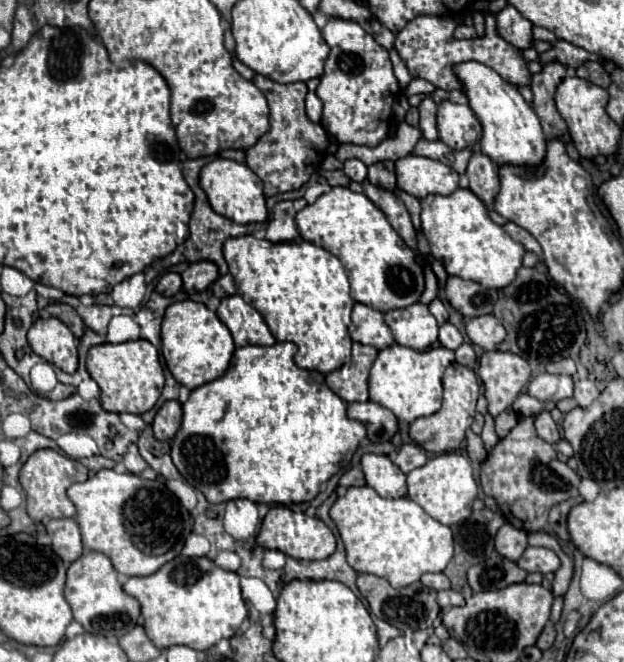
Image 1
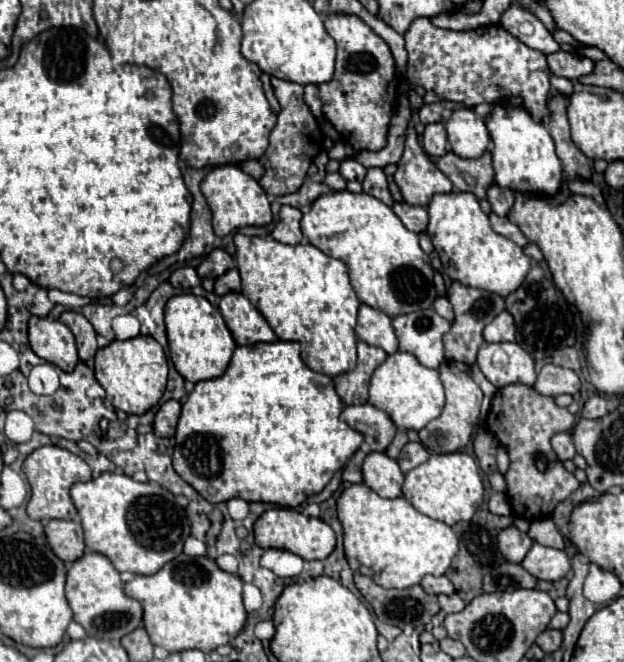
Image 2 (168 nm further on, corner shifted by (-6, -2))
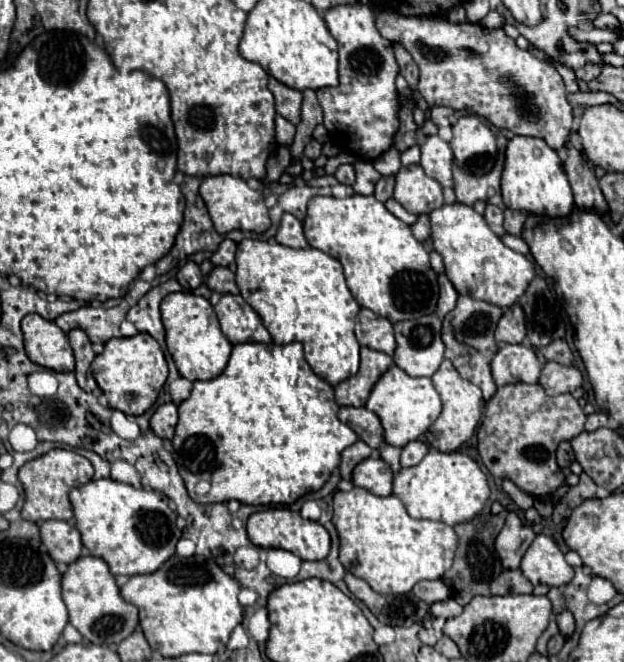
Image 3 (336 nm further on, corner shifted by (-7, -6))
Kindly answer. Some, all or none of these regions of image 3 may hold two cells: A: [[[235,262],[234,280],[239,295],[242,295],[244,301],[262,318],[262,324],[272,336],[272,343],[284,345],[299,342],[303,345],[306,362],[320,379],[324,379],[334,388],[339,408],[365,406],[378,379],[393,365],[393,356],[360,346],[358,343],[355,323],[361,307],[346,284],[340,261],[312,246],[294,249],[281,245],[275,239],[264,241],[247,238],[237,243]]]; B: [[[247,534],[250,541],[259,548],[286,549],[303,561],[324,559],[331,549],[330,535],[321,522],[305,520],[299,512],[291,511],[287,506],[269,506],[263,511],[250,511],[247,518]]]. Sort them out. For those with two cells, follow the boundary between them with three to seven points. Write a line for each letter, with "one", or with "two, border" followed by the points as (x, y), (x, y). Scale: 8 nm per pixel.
A: two, border (361, 346), (358, 353), (359, 362), (357, 370), (334, 388)
B: one

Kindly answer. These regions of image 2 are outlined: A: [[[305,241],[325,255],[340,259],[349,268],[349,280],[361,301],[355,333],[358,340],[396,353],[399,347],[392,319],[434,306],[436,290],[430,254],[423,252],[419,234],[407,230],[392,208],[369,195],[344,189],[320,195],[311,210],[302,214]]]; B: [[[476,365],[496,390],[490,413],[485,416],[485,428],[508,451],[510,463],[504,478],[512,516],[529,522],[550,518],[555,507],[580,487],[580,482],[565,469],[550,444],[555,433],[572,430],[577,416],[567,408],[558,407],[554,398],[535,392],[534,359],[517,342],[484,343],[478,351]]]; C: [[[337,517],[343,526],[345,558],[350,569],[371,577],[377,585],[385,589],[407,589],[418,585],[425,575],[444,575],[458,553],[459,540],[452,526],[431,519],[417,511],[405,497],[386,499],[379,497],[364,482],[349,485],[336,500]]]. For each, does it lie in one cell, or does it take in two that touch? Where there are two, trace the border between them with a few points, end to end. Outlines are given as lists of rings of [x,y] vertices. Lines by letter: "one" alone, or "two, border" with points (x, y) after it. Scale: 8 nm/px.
A: two, border (362, 304), (364, 303), (382, 310), (391, 319)
B: two, border (531, 386), (526, 383), (516, 382), (496, 390)
C: one

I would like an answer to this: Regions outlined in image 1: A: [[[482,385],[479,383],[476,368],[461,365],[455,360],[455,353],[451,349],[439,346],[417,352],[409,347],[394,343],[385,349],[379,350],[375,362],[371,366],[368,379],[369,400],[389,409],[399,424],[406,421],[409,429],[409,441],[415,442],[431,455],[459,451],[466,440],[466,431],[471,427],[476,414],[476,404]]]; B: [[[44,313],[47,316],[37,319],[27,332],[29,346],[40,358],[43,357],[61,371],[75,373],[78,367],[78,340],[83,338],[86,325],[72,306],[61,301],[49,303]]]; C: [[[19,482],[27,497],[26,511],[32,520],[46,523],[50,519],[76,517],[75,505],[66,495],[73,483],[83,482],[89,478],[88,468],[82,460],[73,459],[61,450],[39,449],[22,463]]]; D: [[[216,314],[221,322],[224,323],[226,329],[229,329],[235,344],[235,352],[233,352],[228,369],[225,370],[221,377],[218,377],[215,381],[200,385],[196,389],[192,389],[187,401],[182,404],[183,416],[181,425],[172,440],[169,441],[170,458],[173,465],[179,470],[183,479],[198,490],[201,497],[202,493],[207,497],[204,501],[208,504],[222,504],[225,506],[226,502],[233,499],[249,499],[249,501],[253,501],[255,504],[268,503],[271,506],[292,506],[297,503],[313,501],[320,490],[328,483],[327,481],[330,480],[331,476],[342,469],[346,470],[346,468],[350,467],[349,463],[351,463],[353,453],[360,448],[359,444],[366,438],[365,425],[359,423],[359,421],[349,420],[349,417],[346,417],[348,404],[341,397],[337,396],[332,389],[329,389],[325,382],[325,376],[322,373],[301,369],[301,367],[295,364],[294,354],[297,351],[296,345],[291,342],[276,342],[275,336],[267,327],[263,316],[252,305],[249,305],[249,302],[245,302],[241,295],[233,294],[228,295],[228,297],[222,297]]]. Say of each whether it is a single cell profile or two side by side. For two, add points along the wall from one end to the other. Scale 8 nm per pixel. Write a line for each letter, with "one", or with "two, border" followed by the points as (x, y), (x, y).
A: two, border (455, 362), (442, 374), (442, 398), (439, 408), (431, 414), (416, 418), (407, 425)
B: two, border (47, 316), (50, 315), (58, 318), (78, 339)
C: one
D: two, border (276, 342), (270, 345), (246, 344), (235, 348)

